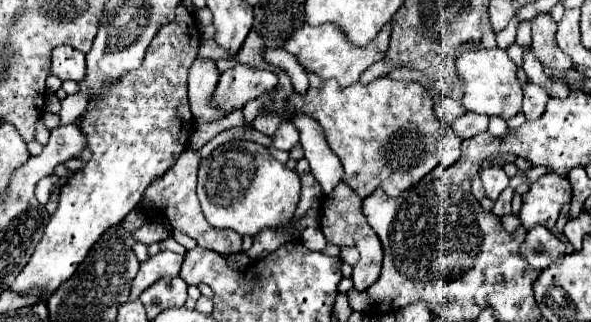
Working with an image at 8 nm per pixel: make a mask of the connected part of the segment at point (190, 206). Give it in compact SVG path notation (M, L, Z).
M187 149L181 153L181 157L175 161L175 165L171 169L165 171L165 175L161 179L157 179L155 183L151 183L151 187L145 191L143 195L143 203L153 205L155 211L165 213L165 217L171 221L173 229L179 229L183 233L187 233L189 237L193 237L197 241L199 247L211 249L219 255L229 255L229 253L239 253L241 251L241 235L235 231L227 231L227 229L217 229L211 227L207 223L207 219L201 213L201 205L197 193L195 193L195 185L197 185L197 174L199 168L199 157L193 149Z

